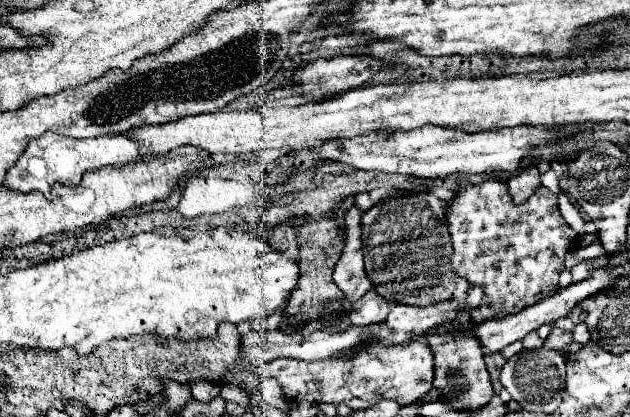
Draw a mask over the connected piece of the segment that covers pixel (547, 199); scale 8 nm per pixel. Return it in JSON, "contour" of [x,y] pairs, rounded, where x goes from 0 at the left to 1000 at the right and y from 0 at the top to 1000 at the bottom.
{"contour":[[[784,427],[762,441],[733,441],[724,480],[711,494],[708,523],[721,590],[721,609],[714,624],[721,652],[727,662],[737,662],[746,681],[759,681],[768,691],[768,724],[759,743],[752,743],[749,772],[819,753],[829,739],[873,710],[886,691],[886,657],[895,647],[895,614],[911,590],[914,556],[892,523],[883,470],[870,451],[857,446],[844,475],[838,475],[825,494],[816,494],[797,432]]]}

